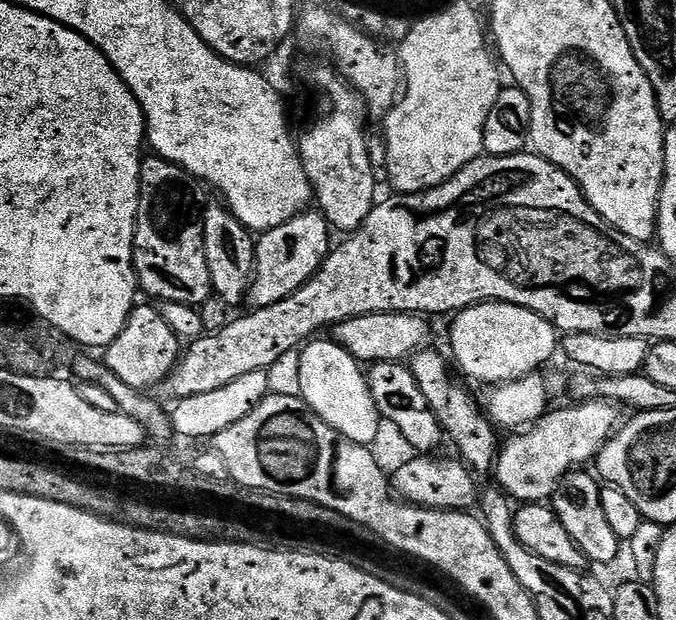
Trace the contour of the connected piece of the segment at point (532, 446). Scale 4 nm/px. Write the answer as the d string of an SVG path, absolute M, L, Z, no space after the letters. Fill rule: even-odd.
M603 399L573 403L573 408L549 411L513 440L503 441L496 457L495 483L513 501L539 504L551 501L560 479L567 472L588 466L595 461L618 427L617 405Z

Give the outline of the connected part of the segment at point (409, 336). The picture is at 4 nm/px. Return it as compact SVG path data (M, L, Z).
M375 312L343 320L331 329L330 336L355 360L359 360L361 365L404 362L429 343L427 322L423 315L415 312Z

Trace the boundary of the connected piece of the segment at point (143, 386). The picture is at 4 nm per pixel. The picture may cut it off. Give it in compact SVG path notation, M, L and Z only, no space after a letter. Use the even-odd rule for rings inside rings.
M148 302L137 303L128 315L126 326L114 342L110 342L108 347L103 349L102 359L108 365L108 369L126 386L134 386L141 390L152 390L155 386L163 385L164 381L171 376L174 366L179 362L182 355L182 343L176 337L174 329L168 325L168 320L159 312L156 307Z

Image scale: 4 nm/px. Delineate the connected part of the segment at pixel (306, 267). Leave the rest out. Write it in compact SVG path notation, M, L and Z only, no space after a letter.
M305 210L290 218L277 228L271 228L256 240L256 271L248 287L247 303L252 308L274 306L290 294L297 292L303 284L312 279L312 274L324 264L330 251L328 244L330 225L324 213L319 210Z

